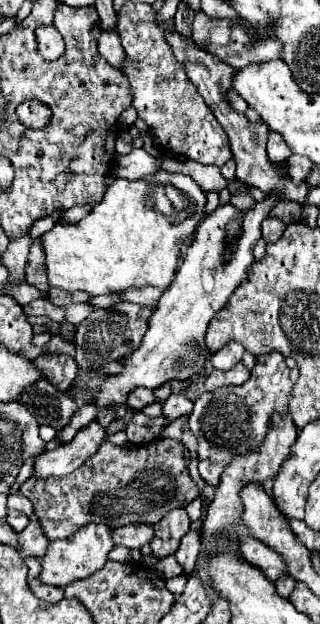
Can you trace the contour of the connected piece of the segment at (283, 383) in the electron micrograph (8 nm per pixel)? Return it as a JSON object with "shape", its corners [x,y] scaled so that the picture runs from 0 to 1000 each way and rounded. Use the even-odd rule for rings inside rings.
{"shape":[[[869,563],[813,569],[800,572],[800,585],[769,614],[744,620],[688,620],[669,627],[644,627],[606,643],[606,659],[588,671],[588,684],[613,697],[625,713],[619,716],[625,764],[656,780],[681,780],[688,761],[731,729],[756,723],[775,726],[813,716],[813,710],[838,694],[850,662],[900,659],[900,639],[919,620],[919,614],[900,607],[900,598],[906,591]]]}

